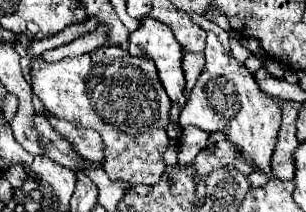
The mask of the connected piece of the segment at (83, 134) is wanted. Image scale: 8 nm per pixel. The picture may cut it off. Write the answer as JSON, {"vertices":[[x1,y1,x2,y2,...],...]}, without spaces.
{"vertices":[[47,117,47,121,53,125,53,129,57,129,57,133,61,137,65,137,75,153,83,159,89,159,89,161,103,161,103,149,101,149,101,137,97,131,93,129,83,129,83,127,73,127,73,123,69,121,59,121,55,117]]}

